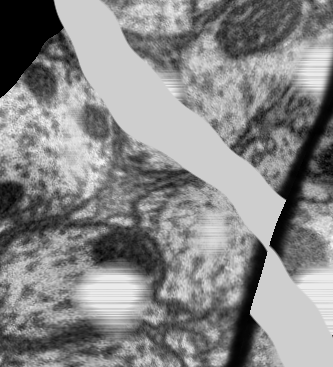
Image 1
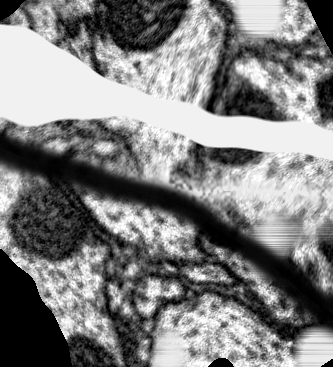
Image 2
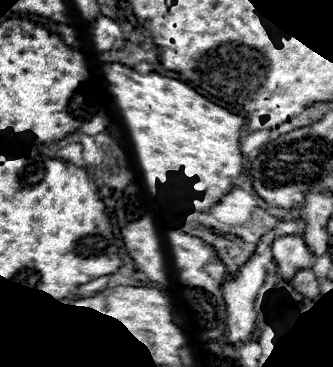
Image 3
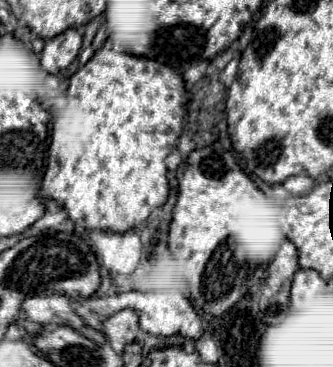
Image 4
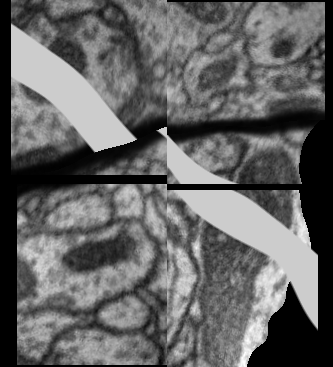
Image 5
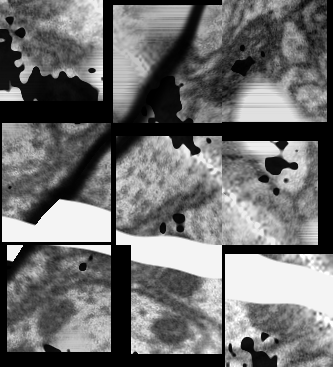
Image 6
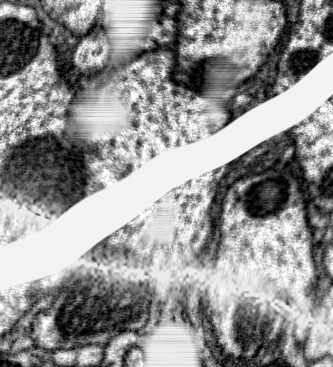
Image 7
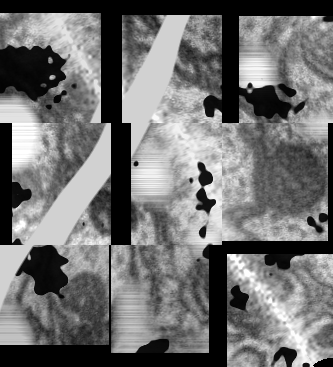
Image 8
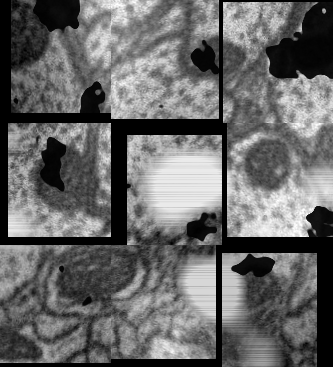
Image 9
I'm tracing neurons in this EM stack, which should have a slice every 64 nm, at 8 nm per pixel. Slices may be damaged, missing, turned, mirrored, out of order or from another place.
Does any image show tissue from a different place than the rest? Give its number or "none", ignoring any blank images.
5

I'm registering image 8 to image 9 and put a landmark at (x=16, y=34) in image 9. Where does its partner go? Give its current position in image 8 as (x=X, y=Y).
(x=328, y=51)

